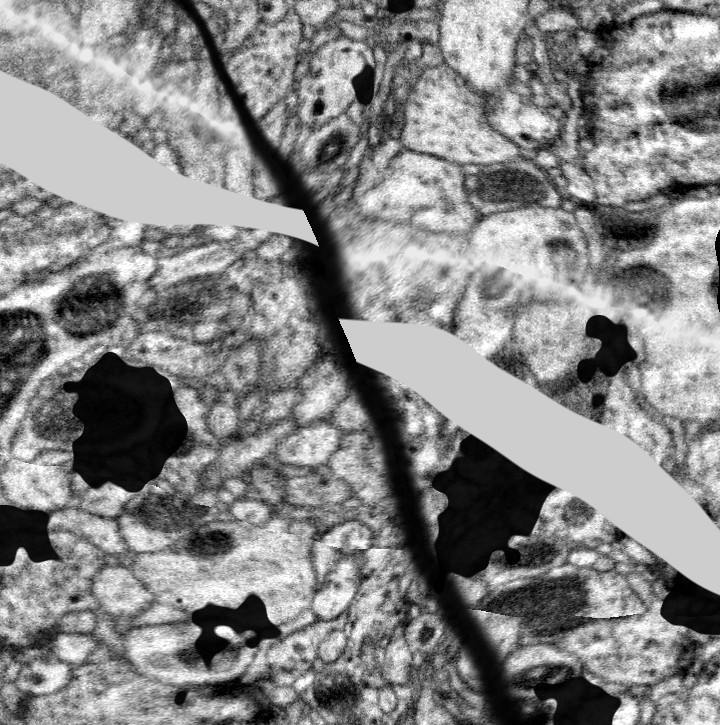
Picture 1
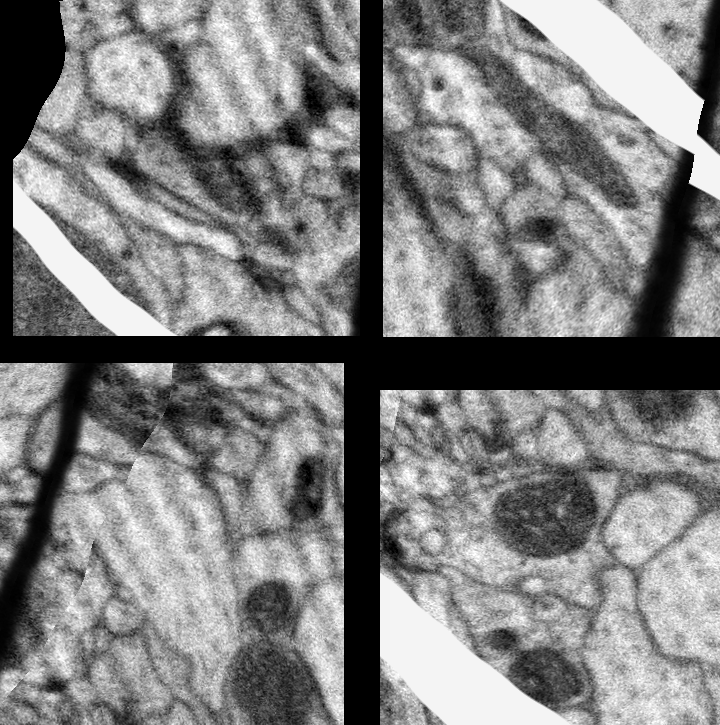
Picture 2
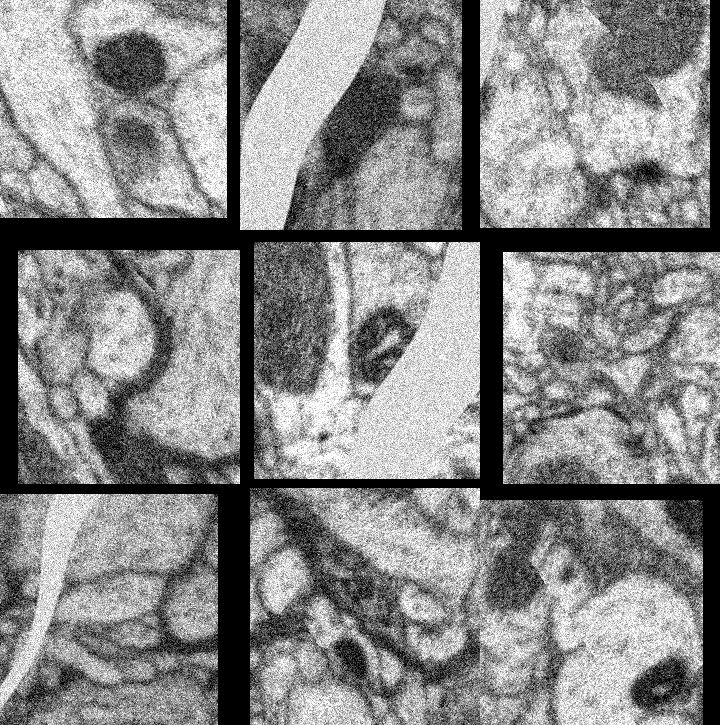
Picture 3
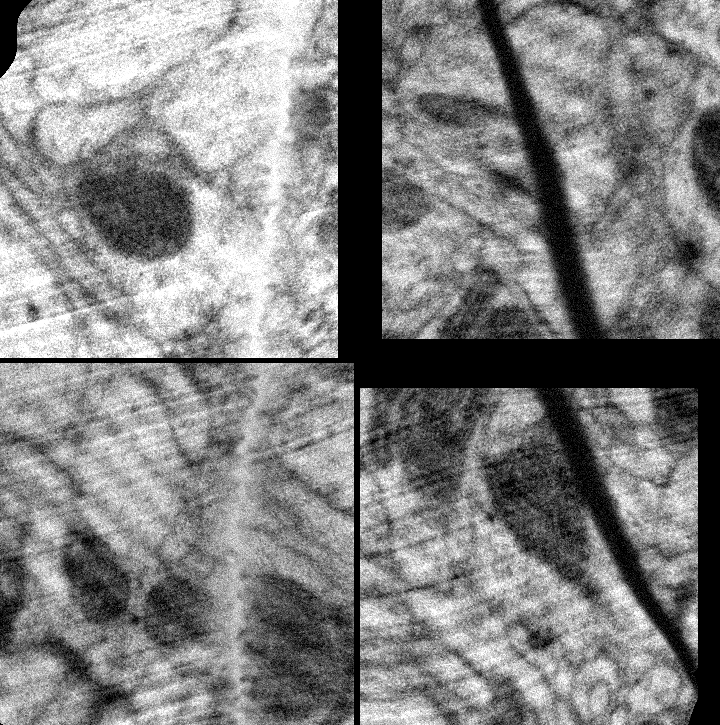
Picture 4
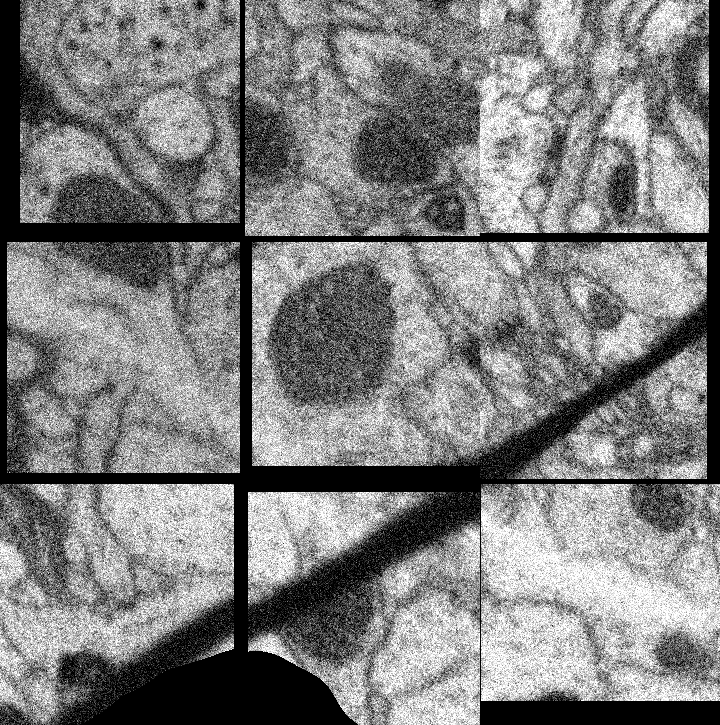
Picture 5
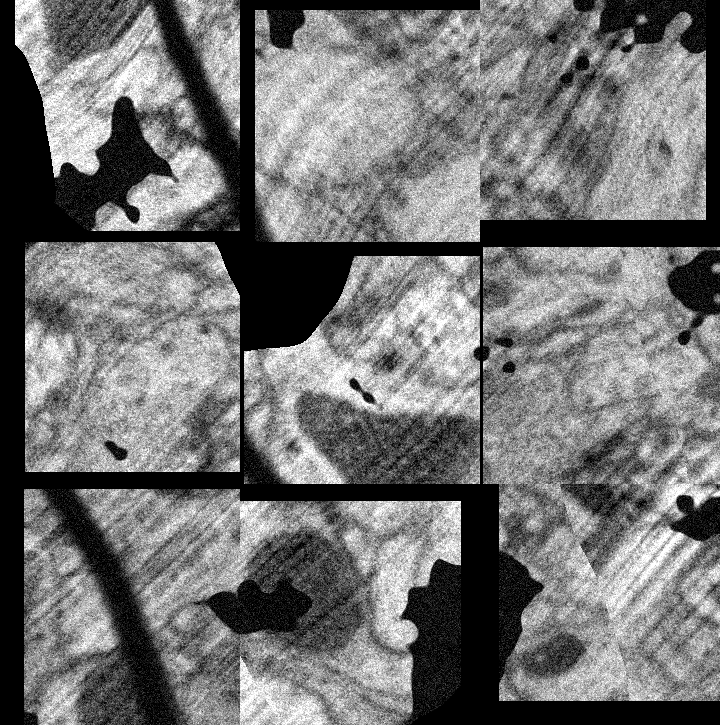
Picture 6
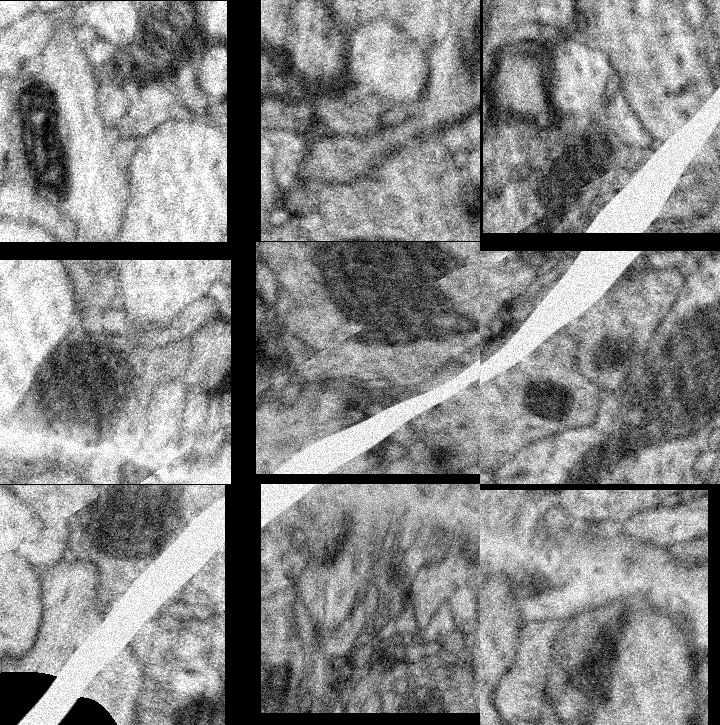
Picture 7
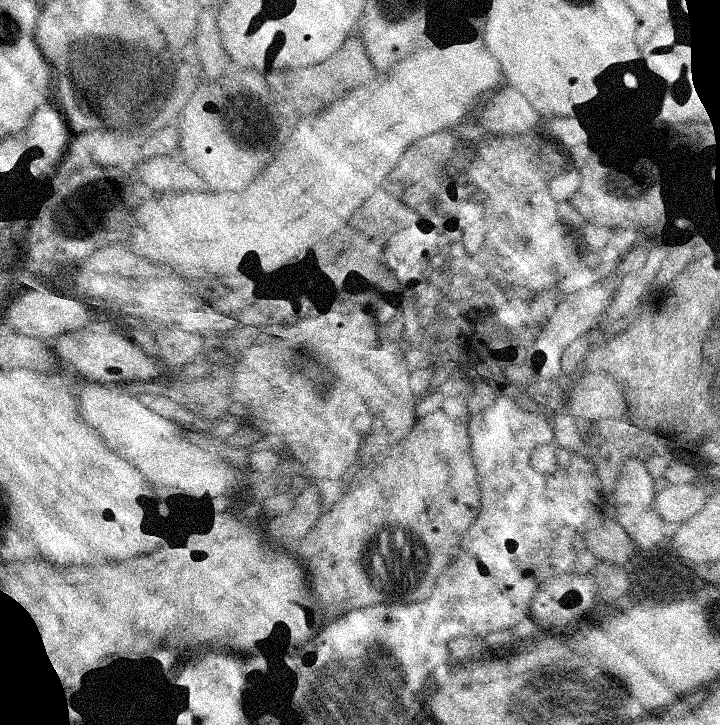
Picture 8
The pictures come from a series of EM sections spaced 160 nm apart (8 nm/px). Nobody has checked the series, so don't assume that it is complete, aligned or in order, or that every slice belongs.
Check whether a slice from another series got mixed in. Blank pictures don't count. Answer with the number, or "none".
1

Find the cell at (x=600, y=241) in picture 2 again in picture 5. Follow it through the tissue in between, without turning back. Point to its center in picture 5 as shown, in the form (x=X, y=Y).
(x=583, y=217)

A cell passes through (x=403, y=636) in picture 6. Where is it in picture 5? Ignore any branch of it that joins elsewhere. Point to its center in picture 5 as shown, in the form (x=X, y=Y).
(x=424, y=643)

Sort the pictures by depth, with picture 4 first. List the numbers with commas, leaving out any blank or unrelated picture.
4, 6, 5, 7, 2, 3, 8

